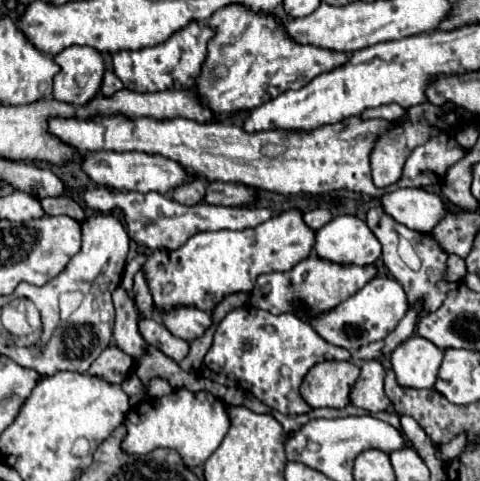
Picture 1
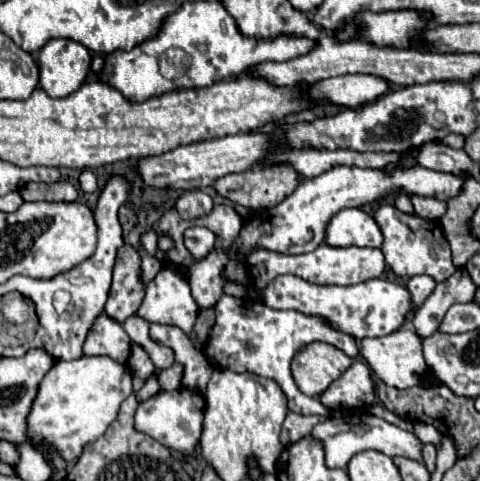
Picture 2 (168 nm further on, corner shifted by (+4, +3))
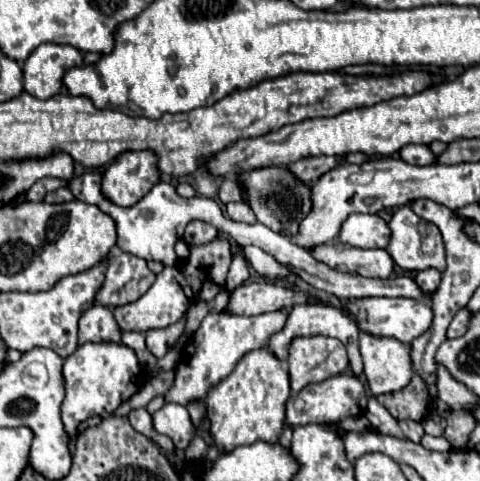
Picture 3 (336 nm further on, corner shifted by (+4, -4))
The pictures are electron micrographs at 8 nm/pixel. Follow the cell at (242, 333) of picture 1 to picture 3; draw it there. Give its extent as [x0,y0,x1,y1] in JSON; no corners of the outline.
[267,302,363,376]

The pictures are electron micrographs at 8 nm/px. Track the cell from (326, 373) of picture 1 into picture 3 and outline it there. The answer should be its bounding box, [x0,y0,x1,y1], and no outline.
[289,336,349,392]

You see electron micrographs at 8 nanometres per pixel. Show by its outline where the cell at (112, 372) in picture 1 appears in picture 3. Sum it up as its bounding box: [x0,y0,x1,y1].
[79,304,121,344]

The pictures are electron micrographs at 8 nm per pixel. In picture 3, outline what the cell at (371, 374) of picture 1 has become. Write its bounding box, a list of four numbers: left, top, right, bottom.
[285,374,367,428]

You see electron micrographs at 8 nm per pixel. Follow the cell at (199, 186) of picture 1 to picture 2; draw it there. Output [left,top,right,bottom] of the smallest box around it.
[175,189,213,219]

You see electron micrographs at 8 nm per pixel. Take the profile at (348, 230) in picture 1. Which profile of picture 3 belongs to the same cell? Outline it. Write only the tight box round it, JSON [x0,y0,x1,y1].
[339,214,389,248]

